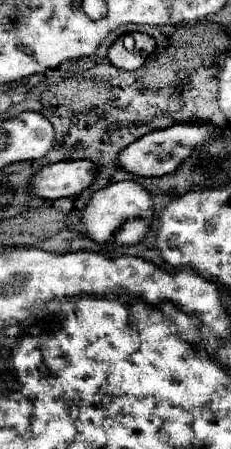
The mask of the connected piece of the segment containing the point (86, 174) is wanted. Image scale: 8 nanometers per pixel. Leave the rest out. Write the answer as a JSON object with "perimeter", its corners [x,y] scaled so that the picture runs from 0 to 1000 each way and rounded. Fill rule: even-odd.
{"perimeter":[[[385,354],[342,359],[255,359],[186,372],[143,394],[143,430],[186,443],[316,439],[377,421],[420,394],[411,367]]]}

